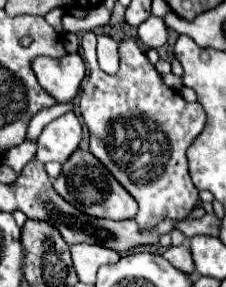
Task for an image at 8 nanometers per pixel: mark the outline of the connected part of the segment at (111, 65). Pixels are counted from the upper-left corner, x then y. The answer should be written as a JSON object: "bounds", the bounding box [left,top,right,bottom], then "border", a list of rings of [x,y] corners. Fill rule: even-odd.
{"bounds":[98,35,118,75],"border":[[[98,35],[98,63],[108,75],[114,75],[118,71],[118,43],[110,35]]]}

